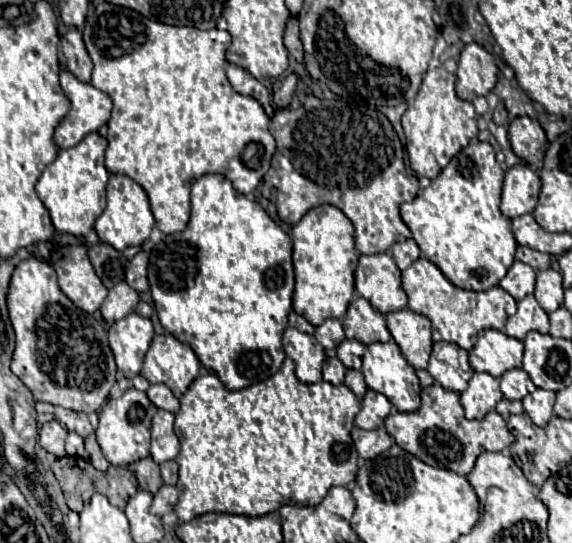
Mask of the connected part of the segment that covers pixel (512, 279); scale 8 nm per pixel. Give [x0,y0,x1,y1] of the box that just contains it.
[500,262,536,302]

